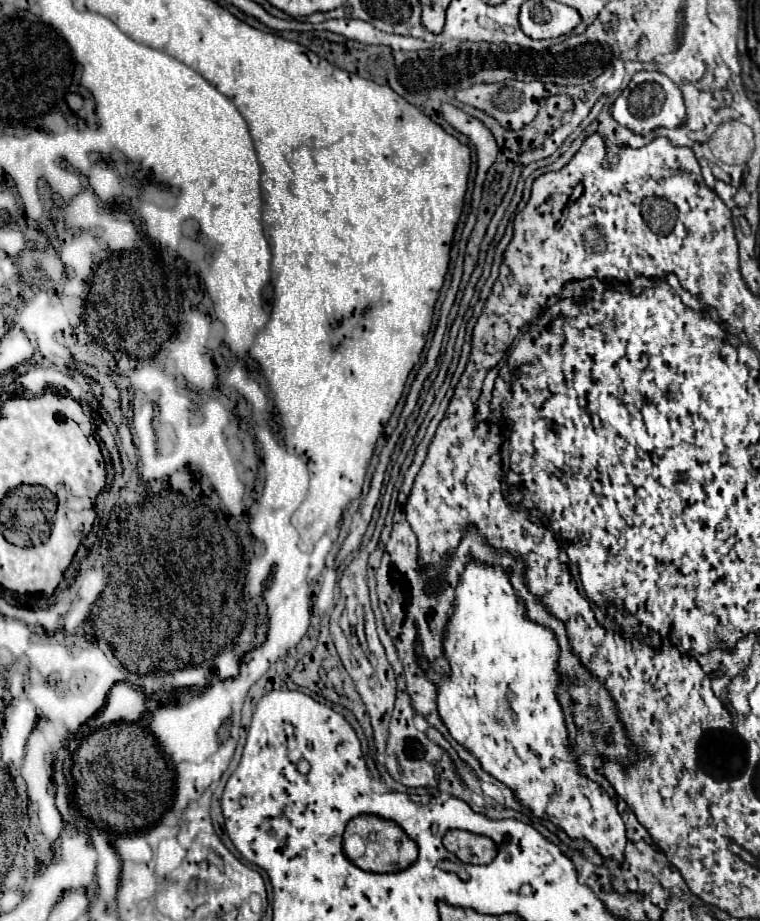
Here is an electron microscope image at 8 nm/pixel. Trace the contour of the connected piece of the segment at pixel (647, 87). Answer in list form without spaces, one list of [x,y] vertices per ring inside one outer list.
[[[639,71],[633,75],[627,89],[615,99],[611,117],[637,135],[647,135],[657,127],[679,127],[685,119],[685,103],[679,87],[657,71]]]

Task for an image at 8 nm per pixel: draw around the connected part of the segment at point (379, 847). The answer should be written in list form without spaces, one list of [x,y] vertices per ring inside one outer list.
[[[359,815],[359,817],[355,817],[355,819],[351,819],[347,823],[345,833],[357,833],[365,841],[365,847],[367,847],[365,855],[353,861],[363,871],[369,871],[369,873],[393,873],[395,863],[413,863],[415,857],[417,857],[417,845],[393,821],[385,821],[385,819],[375,817],[375,815]]]

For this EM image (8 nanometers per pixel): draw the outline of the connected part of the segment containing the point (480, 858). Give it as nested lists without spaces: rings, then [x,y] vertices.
[[[449,831],[445,835],[445,847],[467,864],[489,864],[497,855],[497,847],[491,839],[469,831]]]

